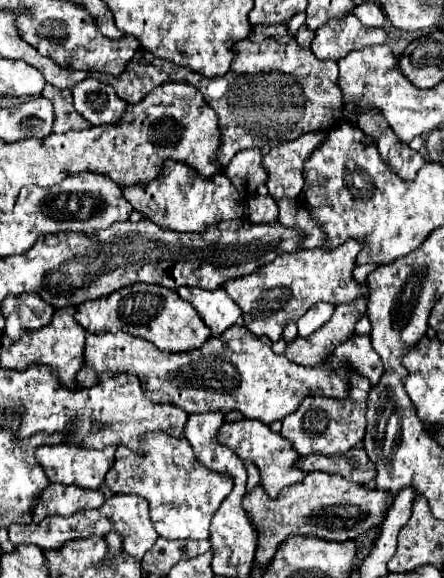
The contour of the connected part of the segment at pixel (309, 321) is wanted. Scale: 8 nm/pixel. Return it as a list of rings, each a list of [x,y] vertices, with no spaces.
[[[316,304],[314,308],[310,308],[310,312],[306,312],[296,322],[298,324],[298,334],[300,336],[310,336],[312,332],[316,332],[320,326],[324,326],[330,320],[334,308],[336,308],[334,304]]]

